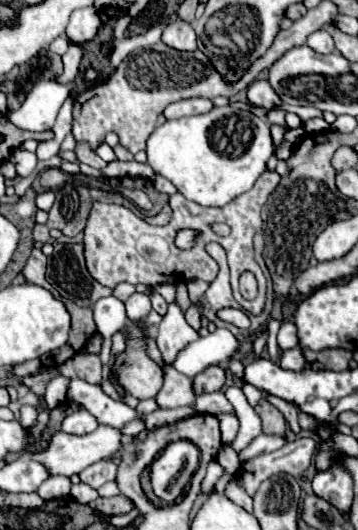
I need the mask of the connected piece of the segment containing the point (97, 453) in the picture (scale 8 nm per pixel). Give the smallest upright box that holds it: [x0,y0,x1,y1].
[33,425,123,477]

